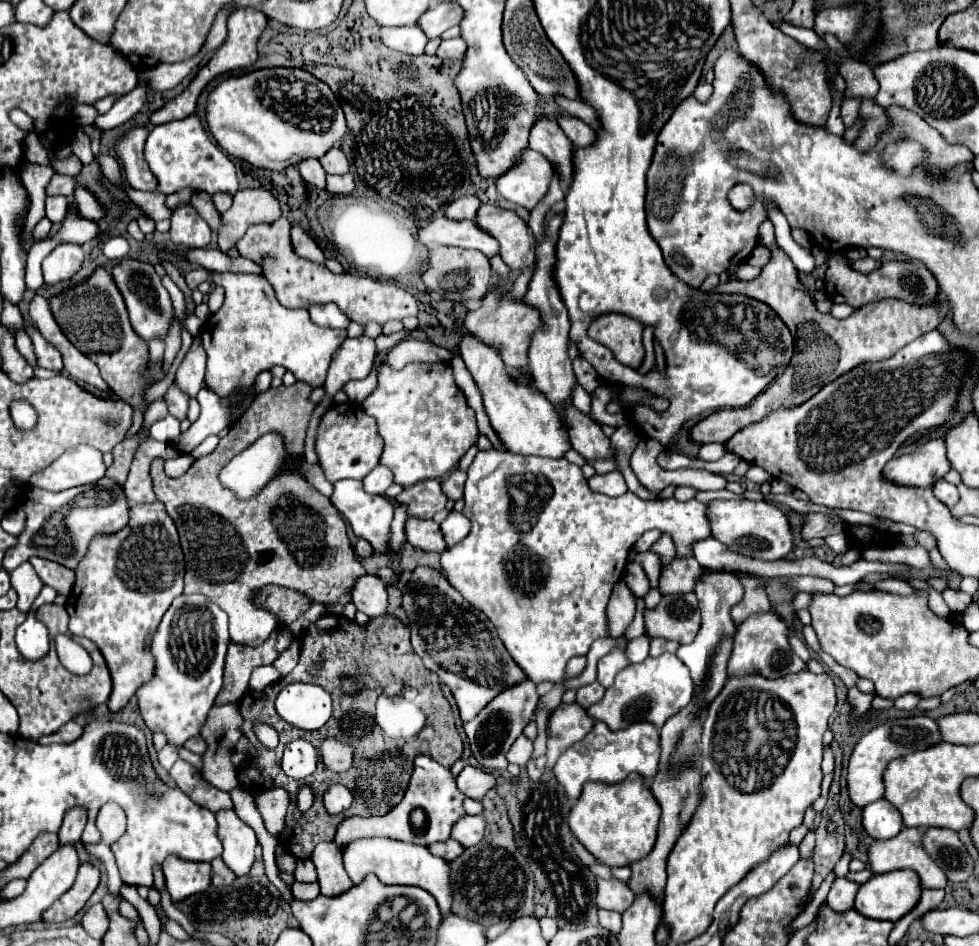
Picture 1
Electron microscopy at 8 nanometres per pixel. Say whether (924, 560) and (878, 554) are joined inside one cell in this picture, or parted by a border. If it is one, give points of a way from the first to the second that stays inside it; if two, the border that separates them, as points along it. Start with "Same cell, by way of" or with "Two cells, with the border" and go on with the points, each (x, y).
Same cell, by way of (901, 553)

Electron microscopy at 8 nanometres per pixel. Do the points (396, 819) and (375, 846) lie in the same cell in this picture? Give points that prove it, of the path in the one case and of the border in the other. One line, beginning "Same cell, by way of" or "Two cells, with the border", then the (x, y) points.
Two cells, with the border (342, 848), (345, 847), (348, 843), (355, 841), (356, 839), (370, 837), (390, 838), (395, 839), (396, 841), (413, 843), (414, 845), (427, 846)

